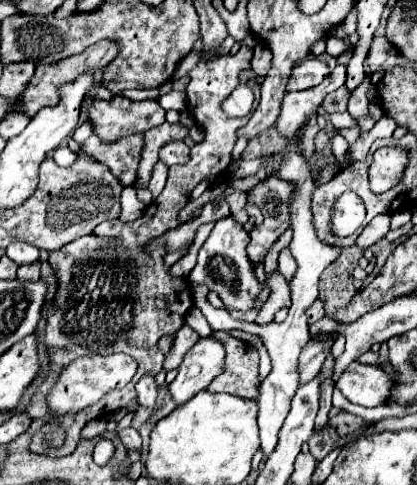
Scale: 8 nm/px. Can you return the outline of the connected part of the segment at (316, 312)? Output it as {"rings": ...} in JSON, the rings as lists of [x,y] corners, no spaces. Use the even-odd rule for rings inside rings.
{"rings":[[[317,299],[311,307],[306,311],[306,316],[309,325],[317,322],[325,316],[324,303],[320,299]]]}

